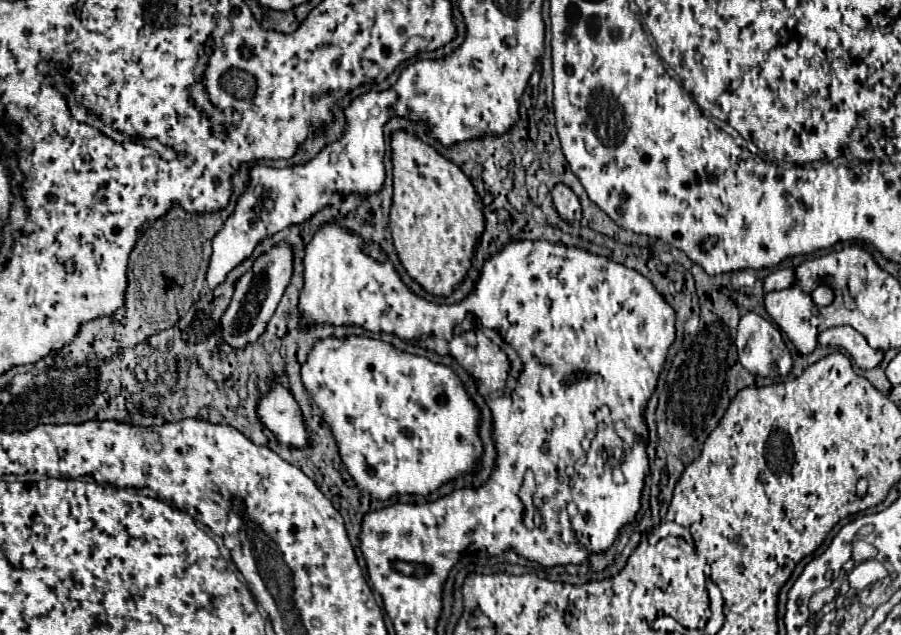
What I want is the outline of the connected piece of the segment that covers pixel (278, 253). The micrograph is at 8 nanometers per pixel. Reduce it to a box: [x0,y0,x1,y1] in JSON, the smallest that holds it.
[219,244,293,350]

